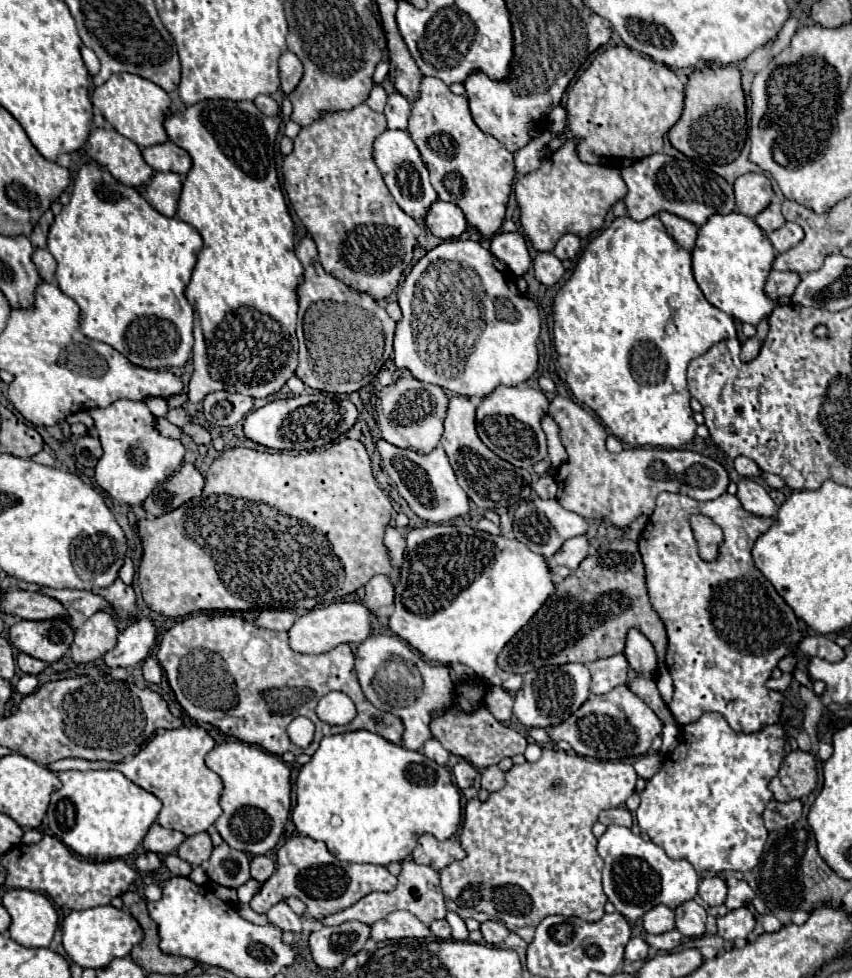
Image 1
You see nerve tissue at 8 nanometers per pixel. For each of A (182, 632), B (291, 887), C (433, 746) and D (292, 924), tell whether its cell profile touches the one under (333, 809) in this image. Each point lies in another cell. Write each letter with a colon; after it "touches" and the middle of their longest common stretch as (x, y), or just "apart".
A: touches (355, 730)
B: touches (337, 857)
C: touches (432, 759)
D: apart

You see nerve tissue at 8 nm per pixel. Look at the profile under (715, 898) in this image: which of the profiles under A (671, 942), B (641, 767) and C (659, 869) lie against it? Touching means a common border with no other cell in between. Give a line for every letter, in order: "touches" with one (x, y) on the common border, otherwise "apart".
A: apart
B: apart
C: touches (697, 884)

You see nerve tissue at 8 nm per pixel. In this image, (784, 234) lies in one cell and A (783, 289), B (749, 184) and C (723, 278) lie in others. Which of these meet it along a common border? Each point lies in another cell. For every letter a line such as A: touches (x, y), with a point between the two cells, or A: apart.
A: apart
B: apart
C: touches (771, 242)

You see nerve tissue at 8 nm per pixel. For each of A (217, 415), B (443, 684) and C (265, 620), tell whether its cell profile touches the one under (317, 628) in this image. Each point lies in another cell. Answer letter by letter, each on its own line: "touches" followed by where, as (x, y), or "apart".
A: apart
B: touches (368, 637)
C: touches (295, 621)

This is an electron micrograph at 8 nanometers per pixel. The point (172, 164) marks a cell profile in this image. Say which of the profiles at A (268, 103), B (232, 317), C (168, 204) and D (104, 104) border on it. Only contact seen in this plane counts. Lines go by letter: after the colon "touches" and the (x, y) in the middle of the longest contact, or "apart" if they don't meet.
A: apart
B: touches (185, 151)
C: touches (169, 171)
D: touches (155, 144)

